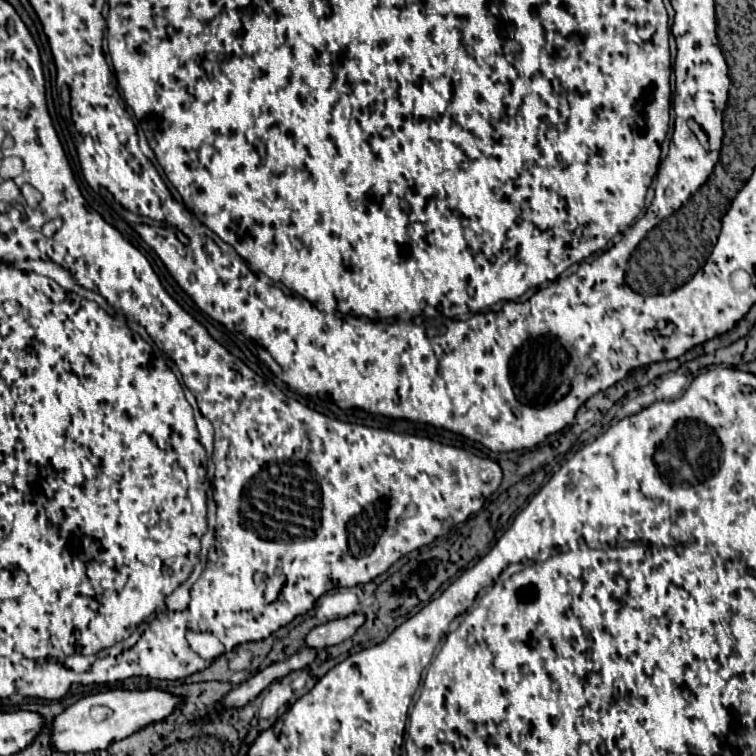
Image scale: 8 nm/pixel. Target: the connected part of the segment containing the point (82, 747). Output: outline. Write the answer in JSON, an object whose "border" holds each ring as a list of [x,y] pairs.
{"border":[[[106,690],[100,694],[84,696],[68,706],[50,724],[50,748],[54,752],[96,752],[108,748],[112,742],[122,740],[150,722],[164,720],[182,700],[162,690]]]}

